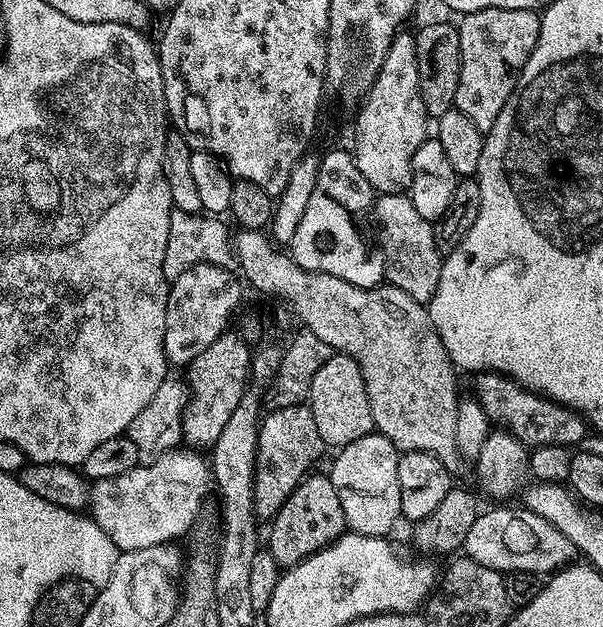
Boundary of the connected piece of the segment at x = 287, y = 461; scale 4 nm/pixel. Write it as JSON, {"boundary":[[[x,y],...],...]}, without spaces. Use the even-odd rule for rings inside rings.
{"boundary":[[[309,406],[276,407],[269,414],[258,425],[258,448],[254,462],[254,514],[262,521],[273,520],[287,497],[313,468],[310,466],[317,461],[318,454],[324,451]]]}

